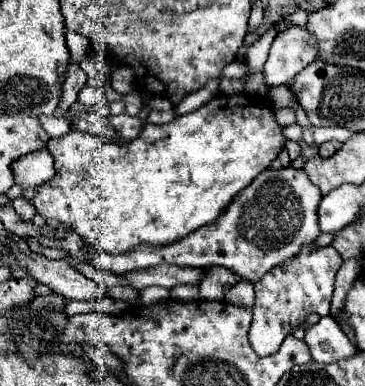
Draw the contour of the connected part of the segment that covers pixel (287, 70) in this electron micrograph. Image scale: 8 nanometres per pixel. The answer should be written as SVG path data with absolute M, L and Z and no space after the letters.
M290 26L280 32L270 48L270 56L264 66L266 84L280 86L292 82L300 70L318 58L318 40L306 26Z

